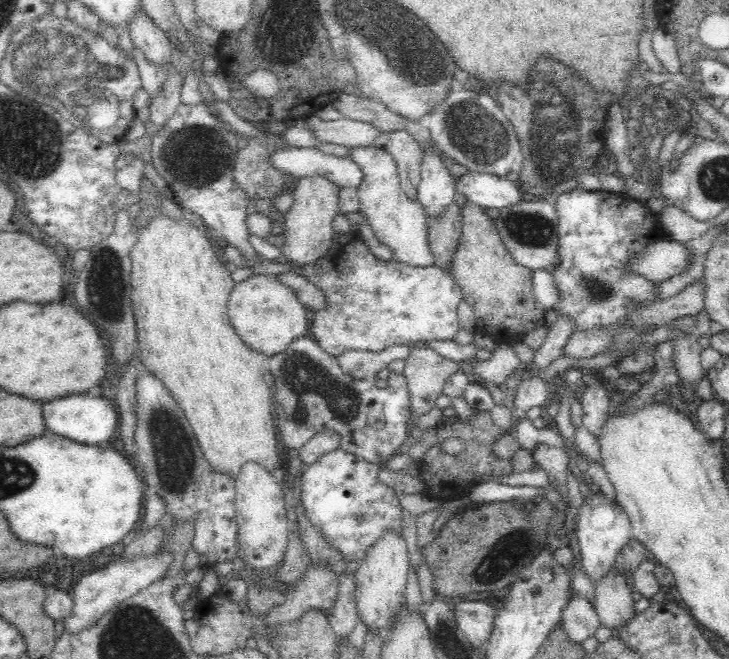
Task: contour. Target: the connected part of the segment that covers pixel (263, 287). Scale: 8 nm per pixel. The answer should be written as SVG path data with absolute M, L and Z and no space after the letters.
M254 274L246 280L235 283L234 288L230 291L227 309L230 324L234 327L236 334L254 351L264 353L268 358L273 354L278 354L286 350L290 343L304 335L309 335L310 328L310 310L302 304L302 301L294 294L294 291L276 279L276 275Z

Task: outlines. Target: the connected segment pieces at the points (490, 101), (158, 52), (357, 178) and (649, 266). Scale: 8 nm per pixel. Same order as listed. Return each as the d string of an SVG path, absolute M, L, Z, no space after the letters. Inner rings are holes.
M457 86L430 113L431 140L456 163L474 173L487 173L518 183L523 154L514 125L508 120L493 94L469 86Z
M140 6L130 19L130 37L143 53L144 57L156 65L171 62L173 59L172 43L162 30L155 26L154 20Z
M288 146L288 148L276 150L276 152L272 154L270 161L272 161L272 165L274 165L276 169L280 169L280 171L284 173L295 174L297 179L306 178L306 176L324 176L341 187L342 190L356 189L364 179L363 170L354 160L350 159L350 157L328 155L314 147L301 148Z
M658 235L658 240L651 239L651 243L639 254L629 258L627 270L634 274L639 274L647 278L650 282L663 283L672 276L685 271L689 265L689 250L677 240L674 240L671 235Z

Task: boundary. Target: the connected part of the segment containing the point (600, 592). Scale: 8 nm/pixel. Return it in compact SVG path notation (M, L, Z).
M610 567L608 573L599 578L595 584L595 609L599 616L599 623L611 630L621 629L636 616L630 595L634 589L628 585L626 574Z

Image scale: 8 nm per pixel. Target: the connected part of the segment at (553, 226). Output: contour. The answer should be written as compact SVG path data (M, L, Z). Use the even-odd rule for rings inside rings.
M549 195L546 199L537 201L520 200L518 204L499 209L499 216L495 220L506 250L520 266L531 271L544 269L552 272L554 268L558 268L559 216L555 211L556 199L556 196Z

